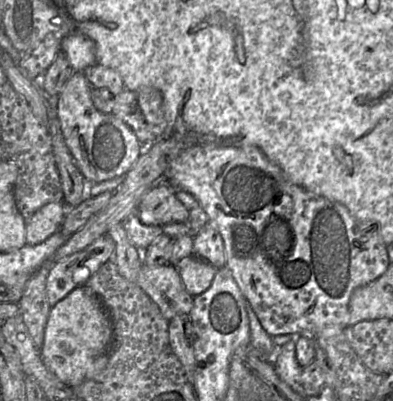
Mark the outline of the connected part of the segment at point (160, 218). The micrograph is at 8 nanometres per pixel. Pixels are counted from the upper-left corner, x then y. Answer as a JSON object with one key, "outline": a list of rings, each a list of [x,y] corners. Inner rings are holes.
{"outline":[[[162,183],[145,193],[138,205],[141,221],[148,225],[187,222],[188,210],[176,197],[176,191]]]}

